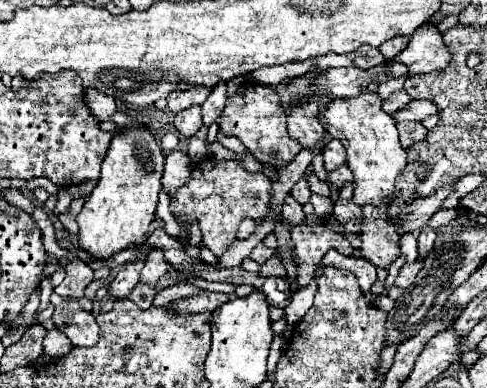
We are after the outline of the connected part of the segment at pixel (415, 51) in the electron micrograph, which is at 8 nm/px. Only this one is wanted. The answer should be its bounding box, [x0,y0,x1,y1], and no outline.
[394,23,450,73]

